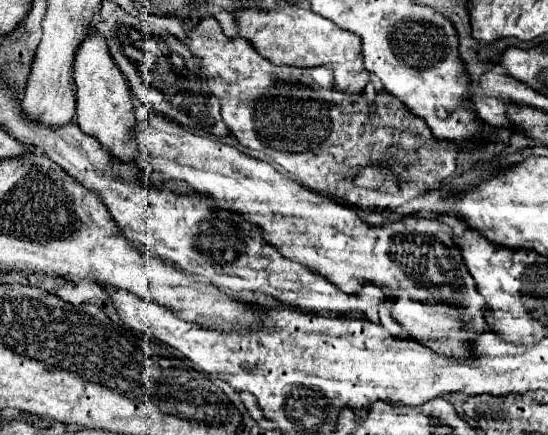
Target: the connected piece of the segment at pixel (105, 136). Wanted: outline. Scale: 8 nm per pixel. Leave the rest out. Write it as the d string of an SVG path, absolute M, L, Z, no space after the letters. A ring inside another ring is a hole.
M94 29L90 31L88 39L80 45L76 59L74 59L74 81L76 81L76 117L78 125L84 133L94 135L116 159L128 161L136 159L138 143L132 137L132 125L136 123L134 103L130 97L130 87L122 73L116 69L108 53L106 39L100 37Z

